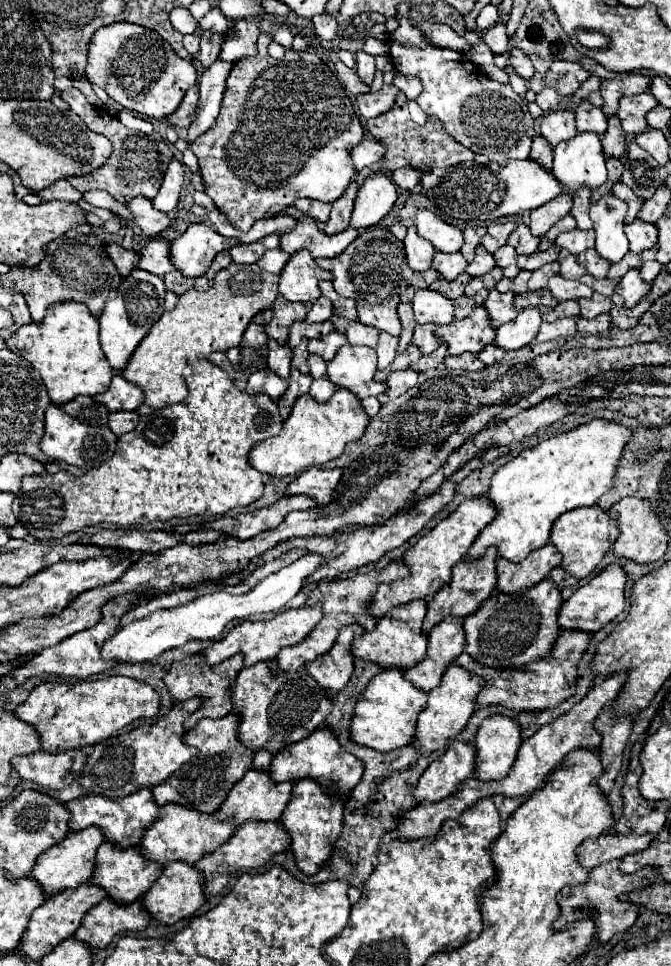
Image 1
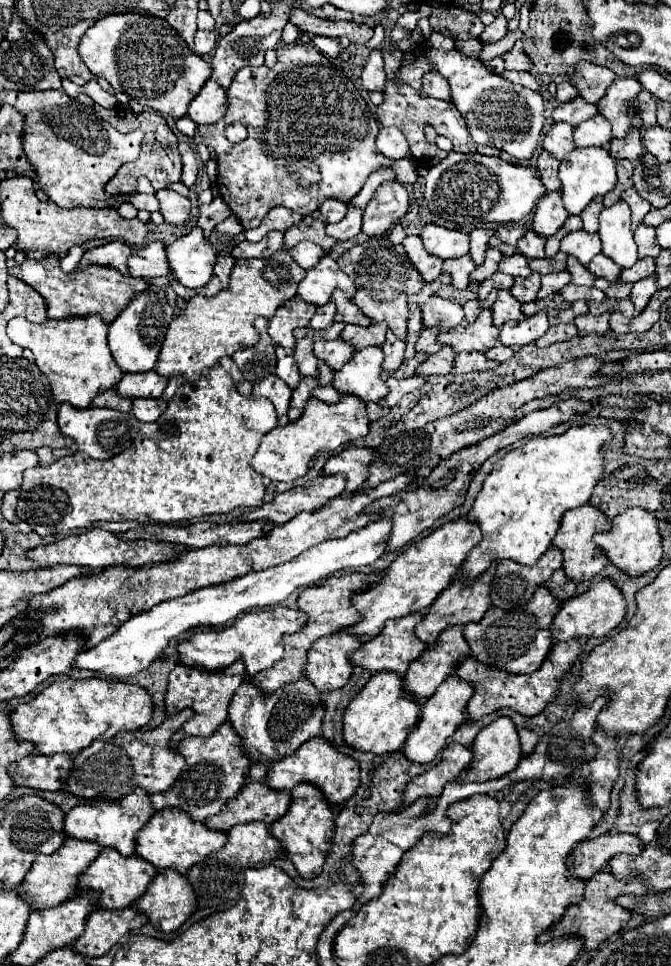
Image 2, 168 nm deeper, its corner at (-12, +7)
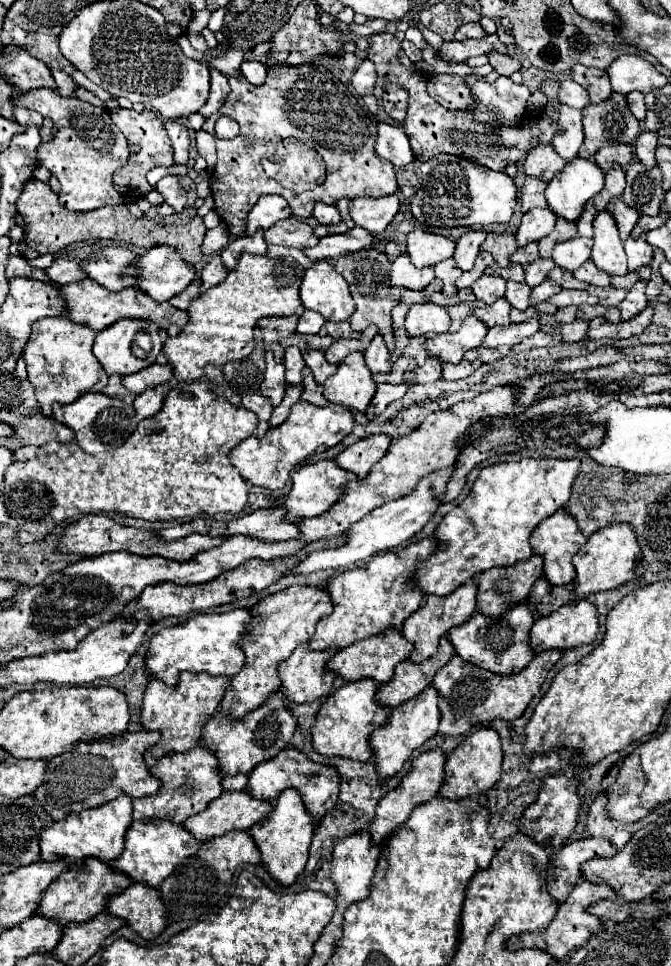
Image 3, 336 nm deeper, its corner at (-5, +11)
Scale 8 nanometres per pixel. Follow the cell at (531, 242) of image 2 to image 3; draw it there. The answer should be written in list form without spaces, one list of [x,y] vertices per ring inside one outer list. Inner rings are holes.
[[[527,244],[525,248],[519,248],[513,256],[511,256],[511,262],[515,264],[531,264],[539,258],[539,252],[537,252],[537,244]]]

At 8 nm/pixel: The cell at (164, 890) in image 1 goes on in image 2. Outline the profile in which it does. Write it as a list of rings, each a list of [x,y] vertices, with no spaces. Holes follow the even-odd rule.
[[[168,868],[168,874],[160,872],[134,906],[150,916],[150,922],[158,930],[174,932],[196,910],[196,894],[184,874]]]

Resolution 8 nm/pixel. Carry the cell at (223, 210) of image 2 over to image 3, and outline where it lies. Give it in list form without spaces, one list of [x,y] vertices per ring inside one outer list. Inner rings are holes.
[[[35,178],[27,182],[25,192],[19,196],[17,212],[21,212],[25,216],[25,224],[29,224],[29,232],[25,232],[25,244],[31,250],[35,250],[37,254],[57,254],[75,242],[119,240],[123,244],[145,246],[145,248],[171,246],[181,254],[181,258],[189,266],[197,266],[203,258],[201,256],[201,240],[203,240],[207,228],[199,216],[195,216],[185,226],[163,226],[151,218],[131,216],[125,204],[103,206],[99,210],[89,210],[89,212],[69,212],[59,204],[59,196],[51,190],[51,186],[43,184]]]

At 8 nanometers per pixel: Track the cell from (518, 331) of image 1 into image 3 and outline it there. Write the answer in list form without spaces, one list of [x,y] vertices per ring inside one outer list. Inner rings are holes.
[[[529,320],[523,324],[511,324],[511,326],[497,326],[489,328],[485,340],[481,346],[485,348],[499,348],[499,346],[515,346],[523,338],[535,334],[539,330],[539,320]]]

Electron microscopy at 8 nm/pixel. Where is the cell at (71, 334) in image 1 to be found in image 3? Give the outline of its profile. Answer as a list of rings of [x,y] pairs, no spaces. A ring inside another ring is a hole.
[[[65,316],[41,318],[37,324],[33,324],[23,358],[27,364],[27,380],[35,388],[35,398],[41,404],[43,416],[51,416],[53,402],[69,404],[85,392],[101,392],[105,388],[107,374],[91,352],[93,340],[95,332],[91,328],[85,328],[85,324],[75,324]]]

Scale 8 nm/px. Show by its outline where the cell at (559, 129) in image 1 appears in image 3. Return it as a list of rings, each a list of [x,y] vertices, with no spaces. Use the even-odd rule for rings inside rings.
[[[543,146],[543,148],[535,148],[533,152],[529,152],[529,156],[523,162],[523,170],[527,176],[535,176],[543,182],[549,182],[557,172],[561,172],[565,166],[565,160],[561,160],[561,156],[557,156],[557,152],[553,152],[551,146]]]

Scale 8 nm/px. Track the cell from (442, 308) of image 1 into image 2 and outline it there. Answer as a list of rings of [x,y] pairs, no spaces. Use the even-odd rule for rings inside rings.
[[[434,294],[422,306],[422,320],[424,328],[436,326],[438,330],[450,330],[464,320],[464,310],[458,302]]]

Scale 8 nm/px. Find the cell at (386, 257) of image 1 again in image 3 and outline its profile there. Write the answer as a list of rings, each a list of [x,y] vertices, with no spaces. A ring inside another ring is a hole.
[[[367,248],[365,252],[353,252],[353,254],[345,254],[337,260],[337,272],[345,278],[345,282],[349,284],[351,296],[357,304],[355,314],[351,316],[349,324],[355,332],[363,332],[367,326],[375,324],[379,328],[379,334],[385,340],[385,346],[389,348],[389,352],[395,350],[393,344],[393,328],[391,328],[391,310],[393,306],[399,304],[401,294],[405,292],[405,288],[389,288],[387,280],[389,280],[389,268],[391,262],[387,260],[387,256],[377,250],[377,248]]]

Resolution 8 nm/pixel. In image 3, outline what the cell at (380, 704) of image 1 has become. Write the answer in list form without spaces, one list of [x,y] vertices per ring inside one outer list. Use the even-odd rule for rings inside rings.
[[[357,680],[343,684],[339,690],[327,696],[311,728],[315,752],[319,752],[321,756],[341,756],[359,762],[369,762],[373,758],[369,736],[383,722],[383,708],[375,700],[375,690],[377,684],[373,684],[373,680]]]

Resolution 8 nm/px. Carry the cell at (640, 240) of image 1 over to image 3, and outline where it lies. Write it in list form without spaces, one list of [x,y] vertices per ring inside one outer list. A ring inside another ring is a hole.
[[[629,238],[629,240],[625,242],[625,254],[627,254],[627,258],[629,258],[629,272],[635,272],[637,268],[651,264],[653,246],[647,244],[643,238],[641,238],[641,240]]]

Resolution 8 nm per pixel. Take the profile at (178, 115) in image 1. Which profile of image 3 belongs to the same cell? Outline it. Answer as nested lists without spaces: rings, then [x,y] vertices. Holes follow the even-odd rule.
[[[211,68],[211,92],[209,92],[209,98],[207,98],[205,106],[199,110],[199,114],[203,114],[205,118],[209,118],[211,114],[215,114],[223,106],[227,94],[229,94],[227,76],[223,76],[215,68]]]

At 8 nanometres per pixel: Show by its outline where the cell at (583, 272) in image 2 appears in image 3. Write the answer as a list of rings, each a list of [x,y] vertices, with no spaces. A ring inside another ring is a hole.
[[[553,268],[551,272],[549,272],[549,280],[553,280],[553,282],[557,282],[561,288],[573,288],[573,290],[587,290],[587,284],[581,284],[579,280],[575,280],[573,278],[573,274],[571,272],[565,272],[565,270],[561,270],[561,268]]]

